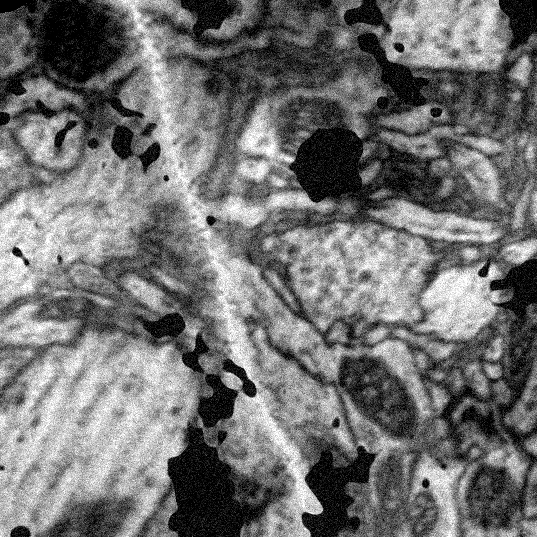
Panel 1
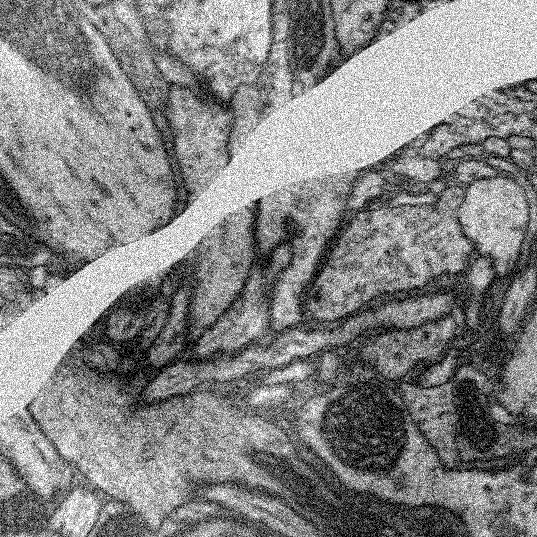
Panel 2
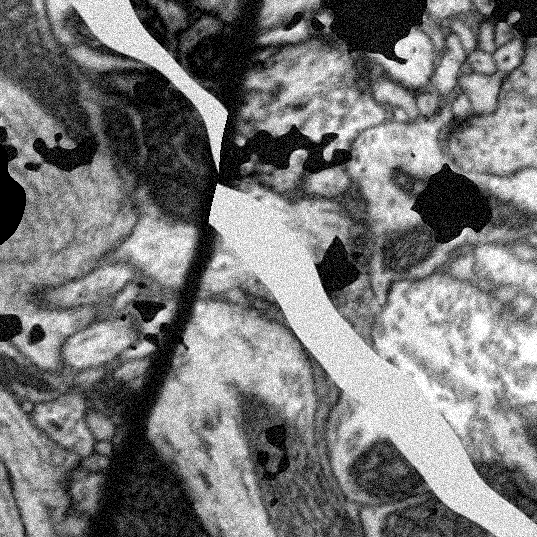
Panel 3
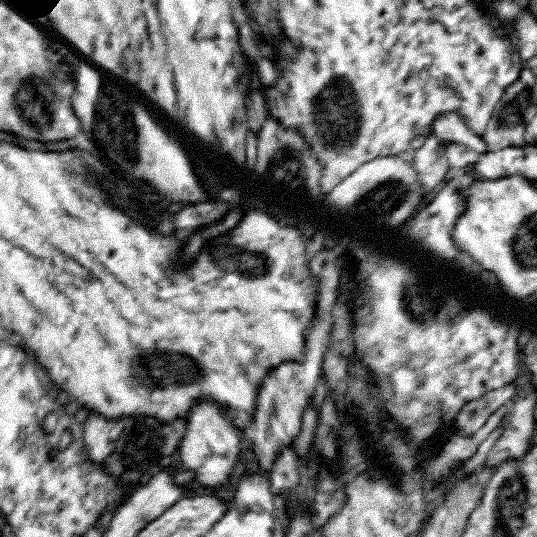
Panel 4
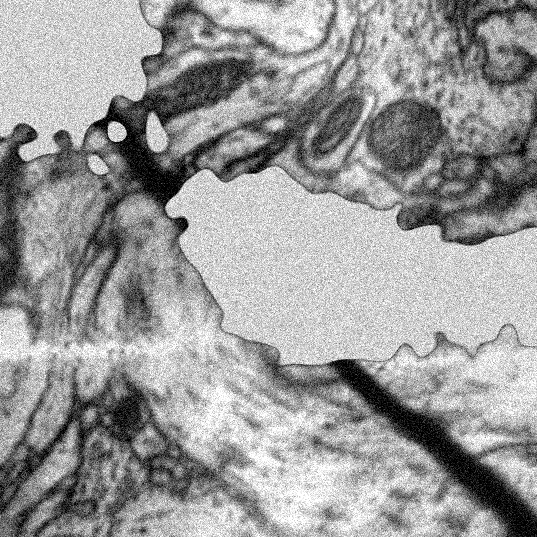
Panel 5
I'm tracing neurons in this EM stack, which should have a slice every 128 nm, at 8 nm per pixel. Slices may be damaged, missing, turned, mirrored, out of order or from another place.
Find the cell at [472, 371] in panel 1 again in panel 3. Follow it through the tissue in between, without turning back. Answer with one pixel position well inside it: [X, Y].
[482, 90]

